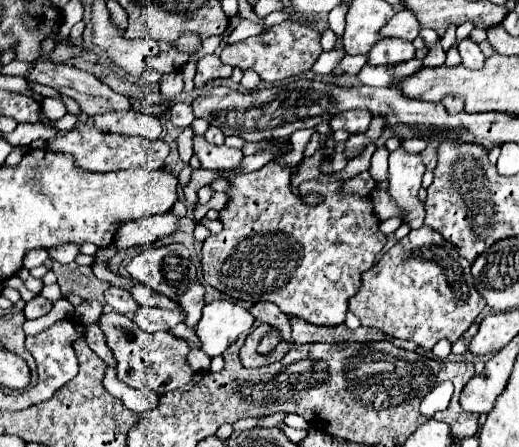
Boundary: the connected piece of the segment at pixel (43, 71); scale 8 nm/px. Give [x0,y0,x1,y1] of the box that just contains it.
[28,62,128,116]

